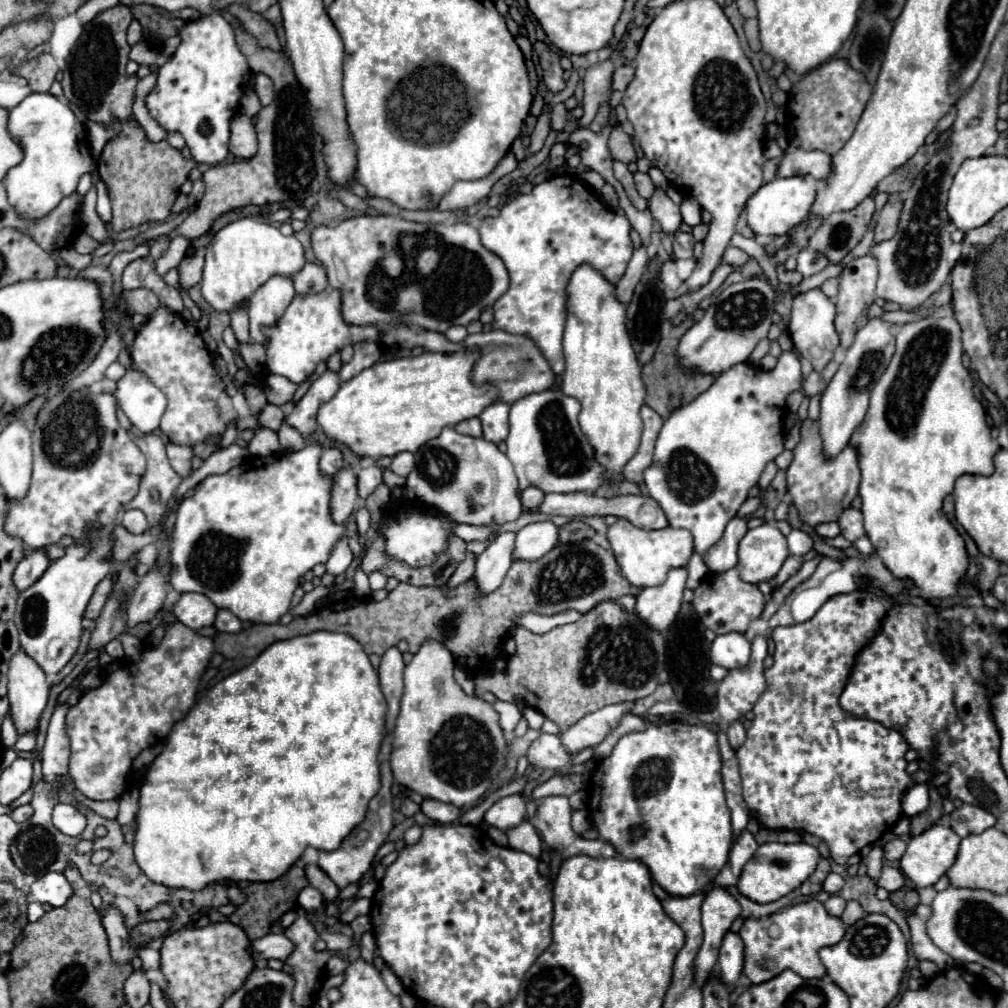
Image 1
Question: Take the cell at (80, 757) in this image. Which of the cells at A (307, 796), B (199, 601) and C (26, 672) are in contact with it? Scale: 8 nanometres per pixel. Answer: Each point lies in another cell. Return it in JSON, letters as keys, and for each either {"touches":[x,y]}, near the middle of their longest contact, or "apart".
{"A":{"touches":[181,719]},"B":{"touches":[185,625]},"C":"apart"}

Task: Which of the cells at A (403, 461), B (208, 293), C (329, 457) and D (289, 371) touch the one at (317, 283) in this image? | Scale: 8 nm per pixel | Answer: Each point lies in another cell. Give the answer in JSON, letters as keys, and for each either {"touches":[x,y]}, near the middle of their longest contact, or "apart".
{"A":"apart","B":{"touches":[299,270]},"C":"apart","D":{"touches":[312,293]}}

